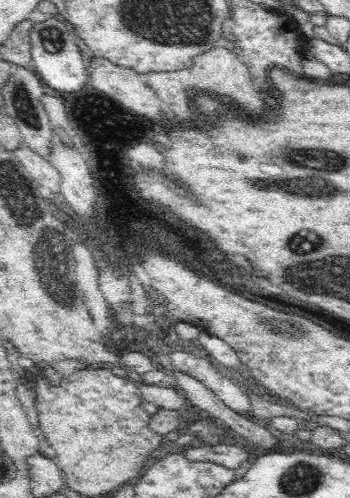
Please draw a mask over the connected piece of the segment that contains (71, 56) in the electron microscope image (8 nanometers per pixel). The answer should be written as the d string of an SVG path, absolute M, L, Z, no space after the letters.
M52 16L44 22L34 23L29 37L31 59L34 60L35 72L42 83L60 92L76 92L86 86L89 74L84 63L87 58L76 44L73 29L63 16Z

